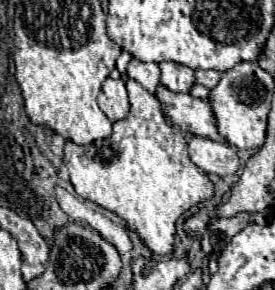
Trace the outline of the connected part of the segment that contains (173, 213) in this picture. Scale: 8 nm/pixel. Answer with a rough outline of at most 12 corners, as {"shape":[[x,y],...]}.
{"shape":[[126,81],[128,119],[64,165],[80,197],[154,255],[212,199],[160,101]]}

